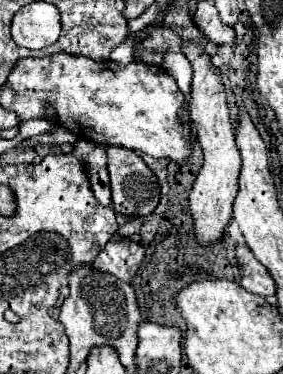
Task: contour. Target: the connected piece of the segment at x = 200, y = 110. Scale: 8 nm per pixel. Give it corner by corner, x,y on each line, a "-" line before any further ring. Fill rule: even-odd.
183,40
181,52
191,62
191,68
193,68
189,118
195,126
197,140
205,154
205,162
189,192
189,204
191,204
191,216
195,220
195,236
201,244
209,244
223,236
225,226
231,220
231,206
239,188
237,180
241,170
241,156
235,144
235,128
231,124
225,86
221,82
221,74
211,64
211,54
199,42
193,42
193,40

